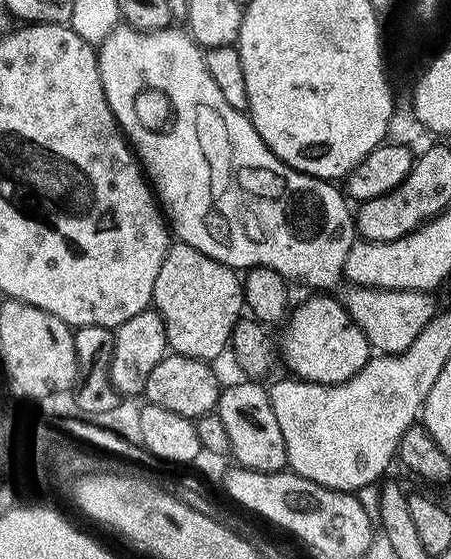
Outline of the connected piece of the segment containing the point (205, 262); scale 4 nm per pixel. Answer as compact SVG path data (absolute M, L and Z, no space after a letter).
M174 243L167 249L164 263L160 263L160 272L156 274L152 305L164 319L166 344L175 354L214 363L222 352L227 352L234 324L243 316L242 281L235 270L204 255L204 251L196 251L196 247Z

